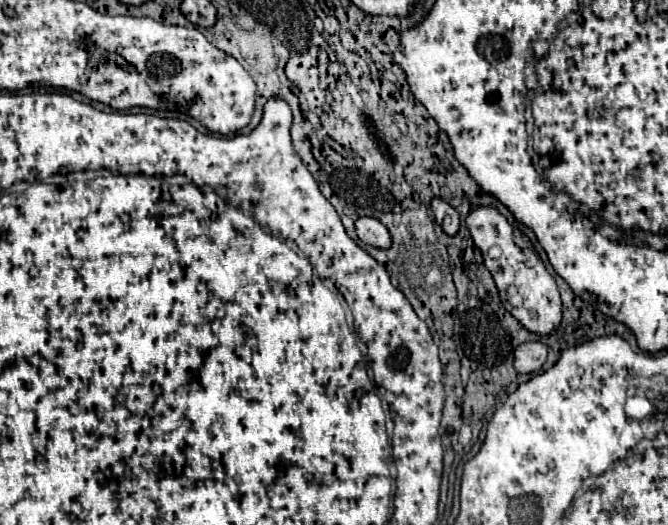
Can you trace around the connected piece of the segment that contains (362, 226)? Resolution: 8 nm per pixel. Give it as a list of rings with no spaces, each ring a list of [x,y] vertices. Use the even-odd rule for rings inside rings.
[[[360,217],[356,221],[356,233],[364,243],[378,247],[378,249],[388,249],[392,245],[392,237],[390,237],[388,229],[378,219]]]

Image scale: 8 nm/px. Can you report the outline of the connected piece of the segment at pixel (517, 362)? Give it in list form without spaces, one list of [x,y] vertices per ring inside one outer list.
[[[526,341],[516,349],[514,355],[514,367],[518,373],[534,373],[546,363],[548,347],[542,341]]]

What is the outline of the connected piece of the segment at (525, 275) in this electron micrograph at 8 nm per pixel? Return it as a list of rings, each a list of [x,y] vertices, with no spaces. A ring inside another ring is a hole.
[[[474,207],[468,213],[468,217],[466,217],[466,225],[470,229],[470,235],[472,235],[474,243],[476,243],[476,247],[482,251],[484,263],[490,269],[490,273],[492,273],[496,285],[498,285],[498,291],[500,291],[500,297],[502,297],[506,309],[510,309],[510,313],[526,329],[530,329],[532,333],[550,335],[554,329],[558,329],[560,321],[562,321],[562,301],[560,301],[560,293],[558,293],[556,281],[548,273],[548,269],[544,267],[542,261],[538,261],[534,267],[528,267],[524,263],[526,257],[524,257],[522,249],[514,243],[514,239],[512,239],[512,227],[508,225],[506,217],[500,215],[500,211],[496,207]],[[508,285],[518,287],[518,291],[520,291],[520,295],[524,299],[520,311],[516,311],[508,303],[508,297],[506,297],[506,287]]]

